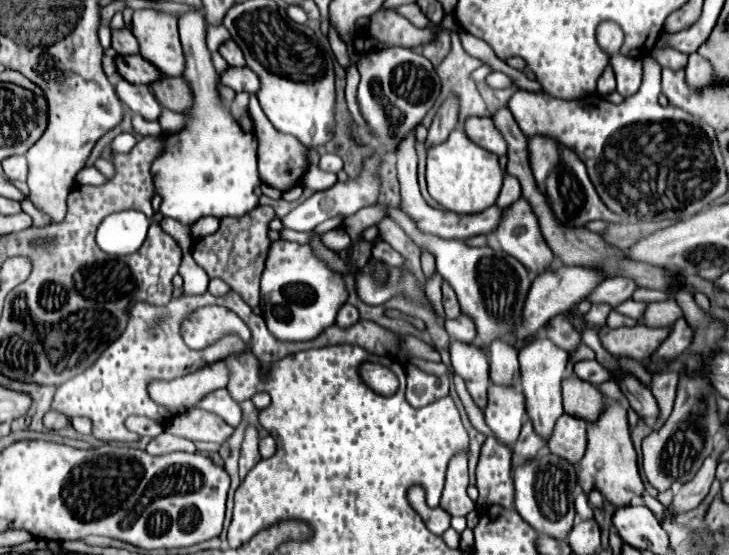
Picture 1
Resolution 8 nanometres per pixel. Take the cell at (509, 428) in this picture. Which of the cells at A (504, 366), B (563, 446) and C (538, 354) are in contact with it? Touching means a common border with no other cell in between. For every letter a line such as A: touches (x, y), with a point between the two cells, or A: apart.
A: touches (504, 385)
B: apart
C: touches (524, 402)

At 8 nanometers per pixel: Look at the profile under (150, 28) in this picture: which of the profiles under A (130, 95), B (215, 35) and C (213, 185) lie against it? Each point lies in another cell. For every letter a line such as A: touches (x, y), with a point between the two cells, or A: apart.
A: apart
B: apart
C: touches (180, 45)

